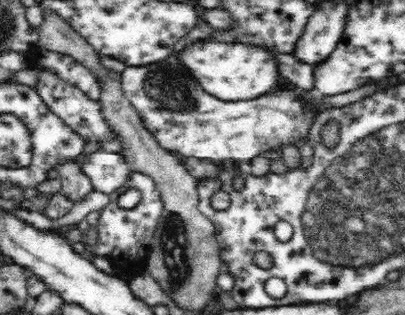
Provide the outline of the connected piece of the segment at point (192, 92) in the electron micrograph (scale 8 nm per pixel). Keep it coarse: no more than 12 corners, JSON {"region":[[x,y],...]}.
{"region":[[174,54],[121,74],[142,127],[186,157],[300,144],[294,92],[221,100]]}

